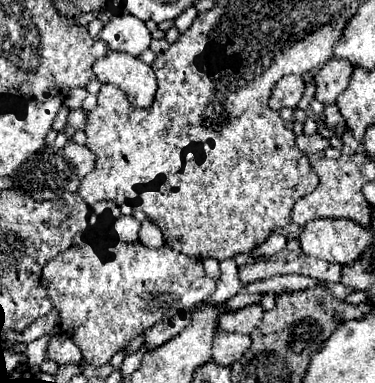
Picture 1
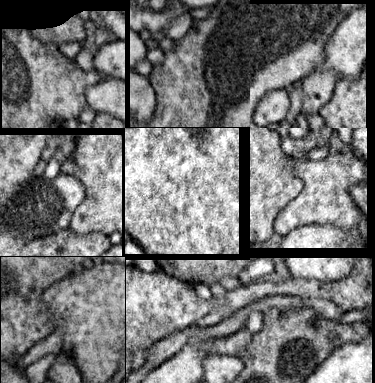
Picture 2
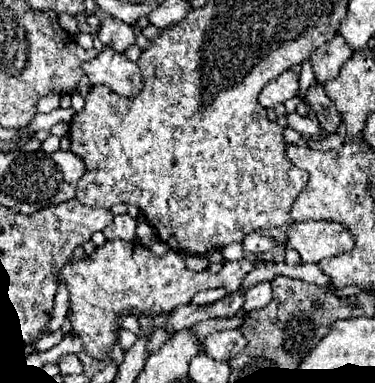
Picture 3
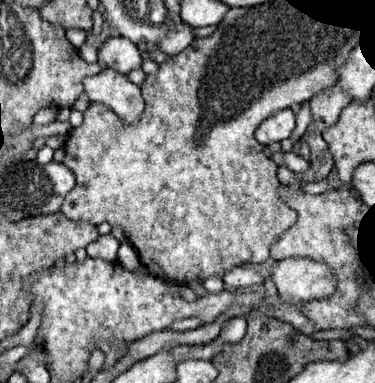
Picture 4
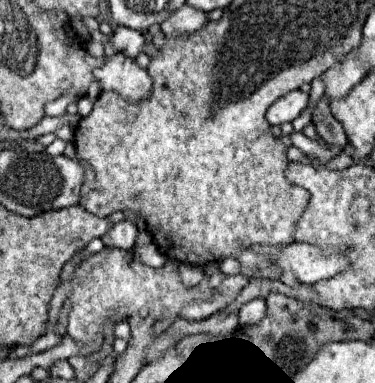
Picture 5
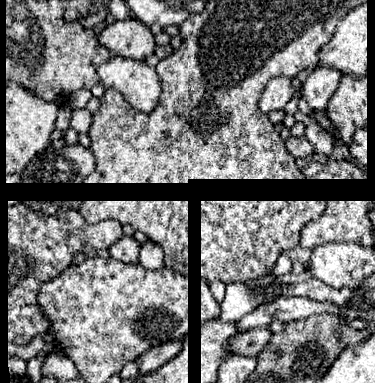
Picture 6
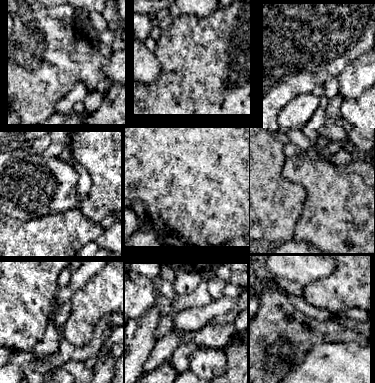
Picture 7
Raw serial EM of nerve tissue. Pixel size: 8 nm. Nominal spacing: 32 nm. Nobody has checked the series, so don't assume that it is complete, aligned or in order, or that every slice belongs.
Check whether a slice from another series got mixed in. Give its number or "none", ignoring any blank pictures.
none

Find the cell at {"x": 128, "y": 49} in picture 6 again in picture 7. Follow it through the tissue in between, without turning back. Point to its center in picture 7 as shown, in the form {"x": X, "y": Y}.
{"x": 139, "y": 27}

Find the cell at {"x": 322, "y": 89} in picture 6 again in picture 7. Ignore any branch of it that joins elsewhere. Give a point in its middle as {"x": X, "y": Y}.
{"x": 367, "y": 71}

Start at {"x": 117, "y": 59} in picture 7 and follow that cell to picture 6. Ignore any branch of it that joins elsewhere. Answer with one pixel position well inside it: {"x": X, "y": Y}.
{"x": 140, "y": 84}

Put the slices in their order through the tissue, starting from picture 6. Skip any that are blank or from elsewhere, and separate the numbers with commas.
6, 1, 2, 4, 3, 5, 7

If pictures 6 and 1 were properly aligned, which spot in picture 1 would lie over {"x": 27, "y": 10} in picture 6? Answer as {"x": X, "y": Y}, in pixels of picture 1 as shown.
{"x": 22, "y": 11}

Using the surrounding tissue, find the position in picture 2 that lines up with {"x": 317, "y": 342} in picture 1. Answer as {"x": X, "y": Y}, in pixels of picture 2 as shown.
{"x": 312, "y": 365}

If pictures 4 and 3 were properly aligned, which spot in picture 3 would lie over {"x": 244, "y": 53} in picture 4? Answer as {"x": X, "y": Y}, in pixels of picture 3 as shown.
{"x": 238, "y": 20}

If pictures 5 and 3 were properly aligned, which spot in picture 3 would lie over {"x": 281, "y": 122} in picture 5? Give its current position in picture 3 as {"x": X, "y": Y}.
{"x": 274, "y": 104}

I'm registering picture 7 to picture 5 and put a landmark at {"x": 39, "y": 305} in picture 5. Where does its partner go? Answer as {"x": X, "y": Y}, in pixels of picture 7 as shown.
{"x": 36, "y": 311}

